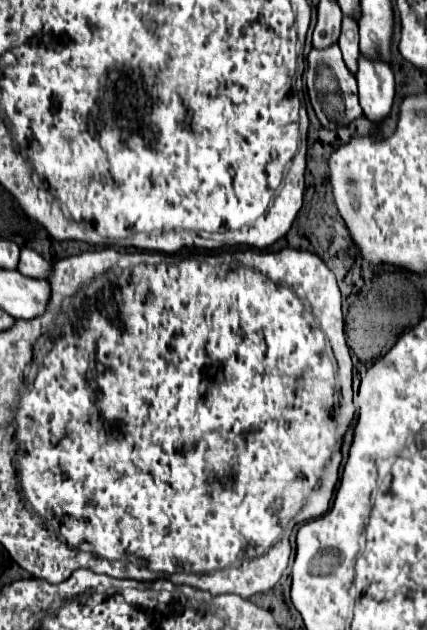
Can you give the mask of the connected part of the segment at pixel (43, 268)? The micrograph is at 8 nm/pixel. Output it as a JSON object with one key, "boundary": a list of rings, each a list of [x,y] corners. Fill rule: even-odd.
{"boundary":[[[24,248],[20,254],[20,264],[18,264],[18,272],[22,272],[24,276],[30,278],[42,278],[46,280],[48,274],[52,272],[52,264],[46,262],[38,252]]]}

